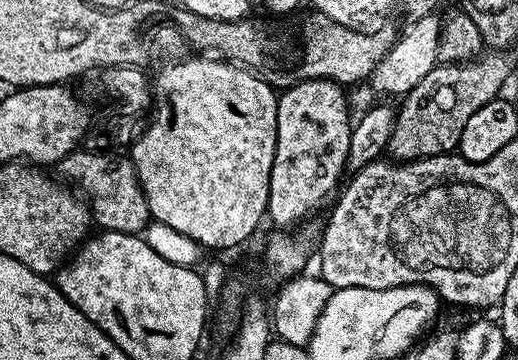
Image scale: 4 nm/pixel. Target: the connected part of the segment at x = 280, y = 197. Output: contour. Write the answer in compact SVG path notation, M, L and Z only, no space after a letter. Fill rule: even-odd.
M329 79L303 80L280 92L267 212L268 222L273 222L274 228L296 228L296 223L315 214L324 205L325 198L338 190L341 171L346 170L351 130L344 93L340 84Z

